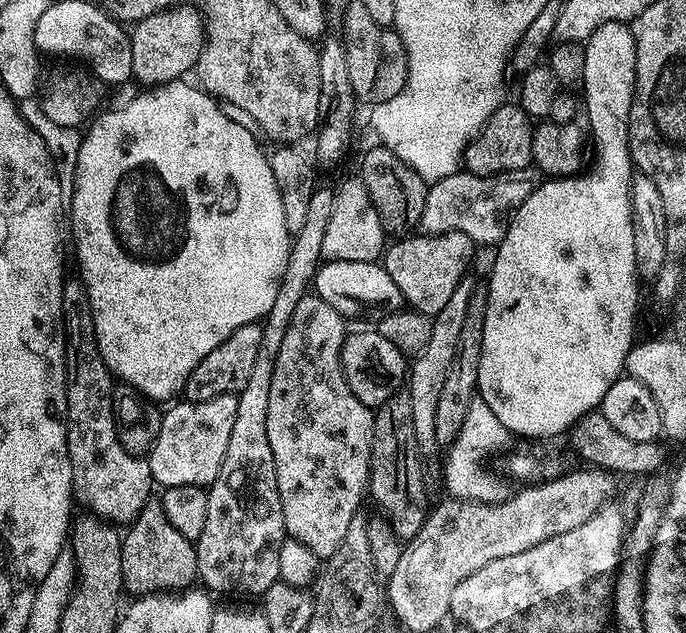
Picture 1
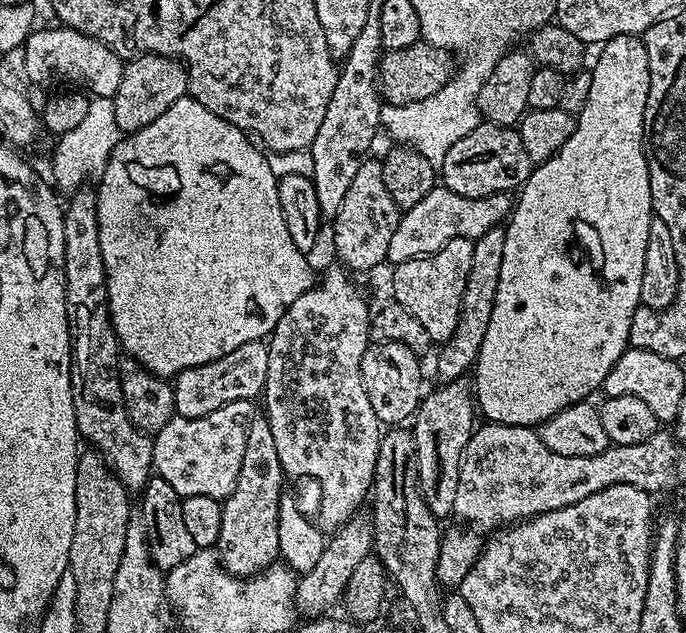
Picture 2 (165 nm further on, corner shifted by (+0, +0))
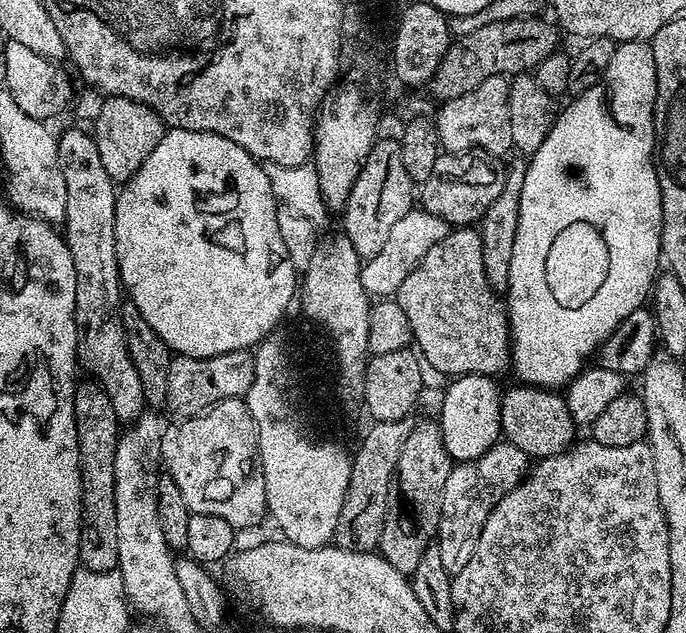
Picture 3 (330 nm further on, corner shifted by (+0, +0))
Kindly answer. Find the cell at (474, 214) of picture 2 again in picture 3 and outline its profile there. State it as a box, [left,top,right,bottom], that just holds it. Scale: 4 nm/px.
[360,206,450,297]

